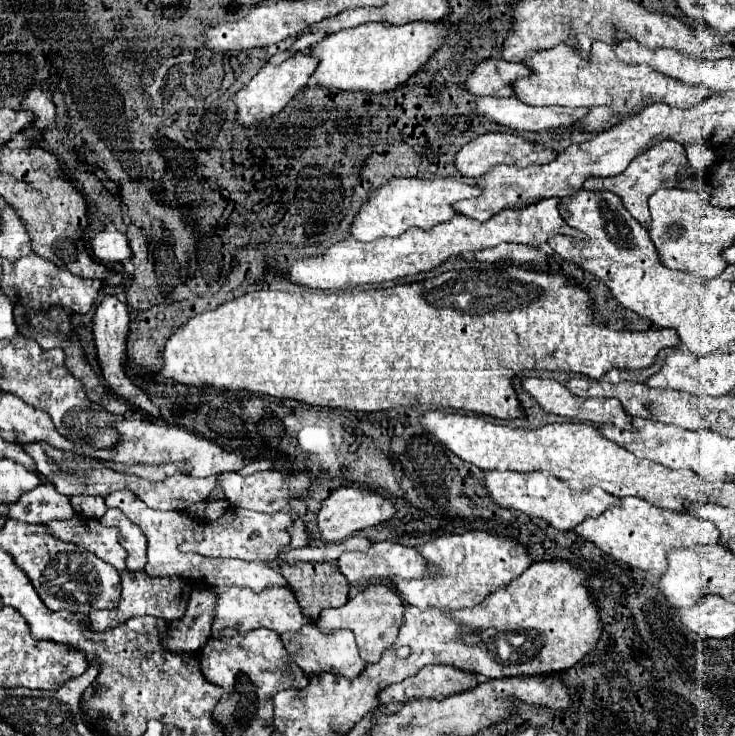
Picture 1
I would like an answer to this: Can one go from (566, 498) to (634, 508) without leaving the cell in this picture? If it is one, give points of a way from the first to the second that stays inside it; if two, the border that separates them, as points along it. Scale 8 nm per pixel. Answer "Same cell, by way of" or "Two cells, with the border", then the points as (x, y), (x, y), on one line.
Two cells, with the border (572, 531), (585, 518), (597, 518), (597, 516), (600, 516), (610, 507), (618, 506), (620, 499)

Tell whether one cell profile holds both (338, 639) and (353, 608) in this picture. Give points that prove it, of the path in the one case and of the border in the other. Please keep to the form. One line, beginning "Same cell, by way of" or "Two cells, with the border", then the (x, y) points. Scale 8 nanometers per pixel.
Two cells, with the border (314, 621), (319, 630), (325, 632), (336, 629), (347, 629), (353, 632), (357, 646), (360, 649), (361, 658), (364, 658), (365, 662), (368, 663)

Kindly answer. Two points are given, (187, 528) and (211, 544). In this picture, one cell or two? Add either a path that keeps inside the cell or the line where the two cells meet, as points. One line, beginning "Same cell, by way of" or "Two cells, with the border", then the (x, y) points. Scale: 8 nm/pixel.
Two cells, with the border (204, 522), (200, 542), (182, 543), (179, 546), (179, 550), (184, 553), (197, 553), (211, 558)

